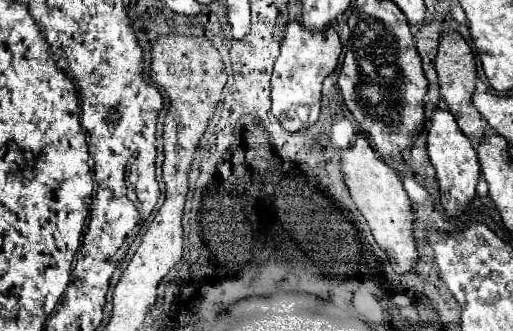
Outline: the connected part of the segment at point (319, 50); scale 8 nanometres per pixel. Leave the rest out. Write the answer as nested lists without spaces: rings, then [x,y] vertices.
[[[298,20],[286,26],[282,50],[272,74],[272,114],[286,132],[304,132],[316,124],[320,114],[322,82],[334,72],[340,52],[342,46],[334,28],[326,28],[324,32],[308,32]]]

